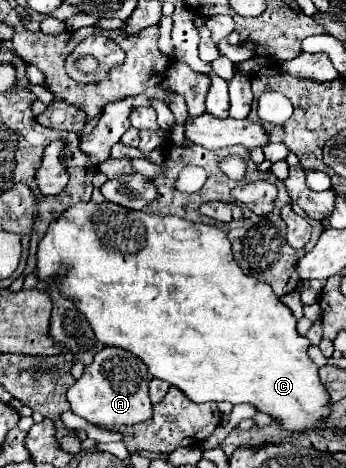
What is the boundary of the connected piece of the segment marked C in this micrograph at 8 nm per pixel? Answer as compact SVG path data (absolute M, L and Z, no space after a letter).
M84 202L74 204L72 208L66 208L56 220L50 222L44 238L38 242L36 248L36 274L40 284L44 286L58 286L58 292L64 298L74 300L76 308L80 314L86 316L90 328L96 334L96 340L100 340L104 346L116 346L122 350L128 350L136 354L148 368L150 374L180 388L192 402L230 402L230 404L252 404L258 406L260 412L270 414L274 420L282 424L282 428L290 432L302 432L306 428L314 428L324 416L328 416L328 404L330 396L326 388L320 384L318 378L318 366L308 358L308 338L298 336L296 332L296 318L292 316L290 308L286 308L278 296L274 296L272 288L268 284L262 284L242 272L242 268L236 264L232 258L230 250L230 240L226 232L218 226L212 224L202 224L202 222L188 222L178 216L150 216L144 212L128 210L120 204L112 202Z

